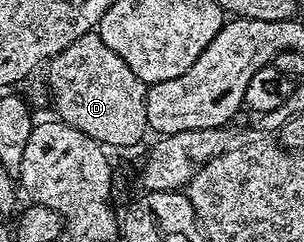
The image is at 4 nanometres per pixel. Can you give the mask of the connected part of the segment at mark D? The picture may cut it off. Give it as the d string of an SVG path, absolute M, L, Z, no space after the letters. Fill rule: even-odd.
M93 31L74 39L66 51L47 62L48 85L52 88L55 116L70 127L90 135L105 147L136 145L149 132L146 119L148 86Z

